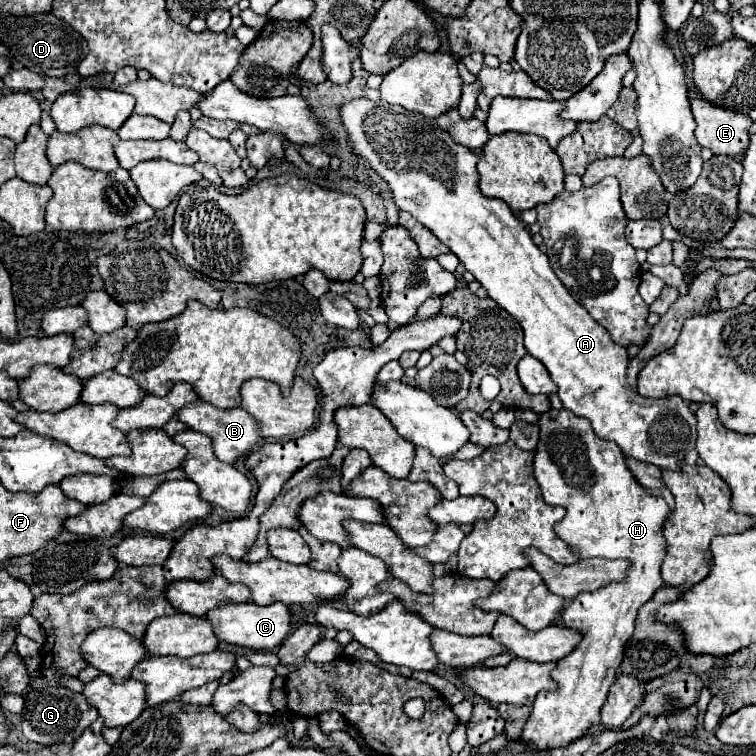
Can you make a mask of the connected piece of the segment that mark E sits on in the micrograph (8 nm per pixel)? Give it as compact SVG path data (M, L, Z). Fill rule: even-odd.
M690 87L690 105L696 119L696 141L700 147L708 147L714 155L728 157L736 157L748 149L748 129L752 125L748 115L704 103L704 99L696 97L694 87Z

